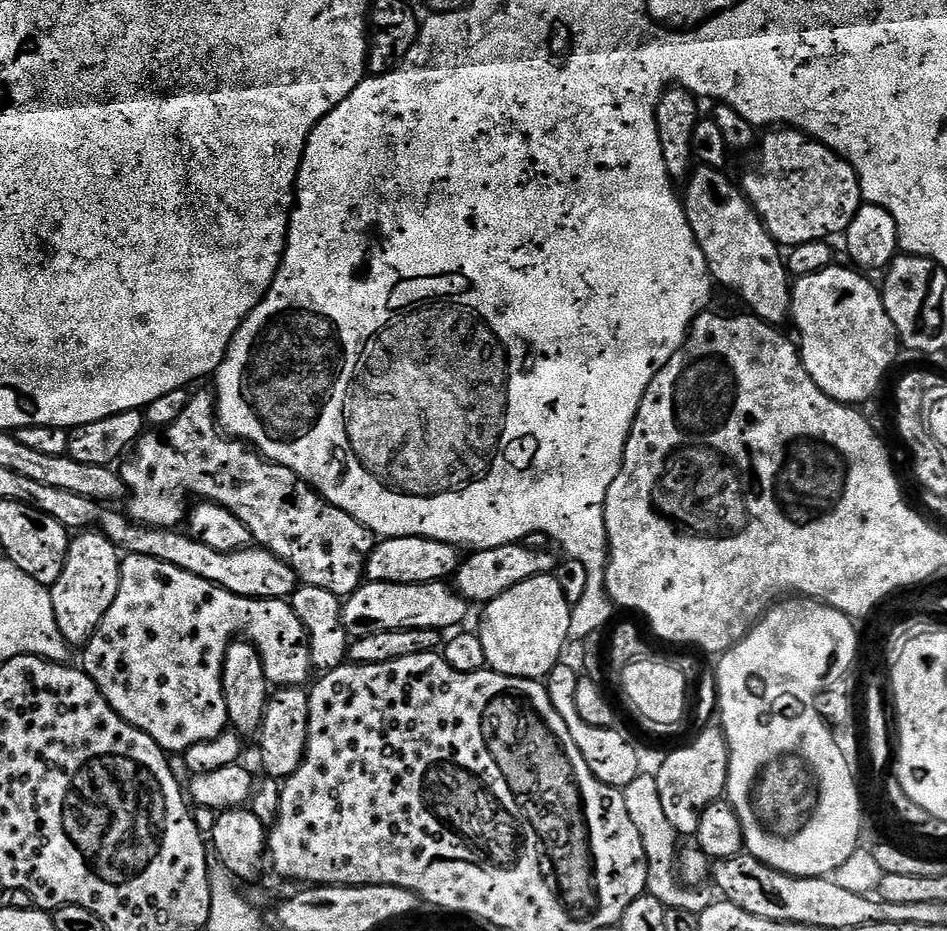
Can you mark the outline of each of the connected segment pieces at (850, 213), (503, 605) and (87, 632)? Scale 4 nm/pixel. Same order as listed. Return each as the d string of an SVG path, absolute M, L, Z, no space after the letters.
M787 126L765 131L759 148L756 165L745 170L738 184L777 245L791 249L815 240L828 242L846 231L862 203L856 171L847 160Z
M555 575L535 576L518 586L514 590L506 590L498 598L483 605L484 617L480 620L478 635L482 642L482 650L486 650L486 665L491 671L507 676L517 676L527 680L543 681L554 670L554 666L561 663L564 647L570 644L570 618L573 605L566 602L566 594L562 594L562 586L558 586Z
M84 530L69 539L62 574L58 574L58 582L50 585L54 622L58 622L58 630L62 630L62 638L69 646L88 644L102 618L106 618L106 610L114 606L120 585L121 559L118 549L98 530Z

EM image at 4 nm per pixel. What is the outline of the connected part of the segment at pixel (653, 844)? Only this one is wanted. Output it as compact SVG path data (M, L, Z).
M642 774L634 778L634 782L630 782L630 786L626 786L622 791L626 798L626 810L642 838L642 850L646 850L647 895L658 898L658 902L662 902L667 909L677 908L697 914L706 910L714 902L713 893L700 892L704 890L683 883L678 875L678 849L681 847L682 840L666 818L665 811L662 810L655 775Z

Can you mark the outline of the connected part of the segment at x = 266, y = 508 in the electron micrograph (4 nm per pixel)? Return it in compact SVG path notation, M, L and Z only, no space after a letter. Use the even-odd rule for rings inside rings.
M193 391L189 395L186 410L178 414L173 424L159 431L145 431L127 459L119 465L118 471L126 489L126 515L138 524L146 524L149 528L176 528L183 525L190 504L188 496L196 496L192 498L217 504L233 512L250 530L253 541L259 547L282 558L296 571L300 584L322 586L322 590L330 590L330 594L347 598L365 583L364 571L370 554L376 549L377 537L372 535L369 528L362 526L362 522L346 514L346 510L328 503L315 488L305 484L286 466L264 459L259 452L249 450L241 441L225 435L216 419L216 398L211 391Z

